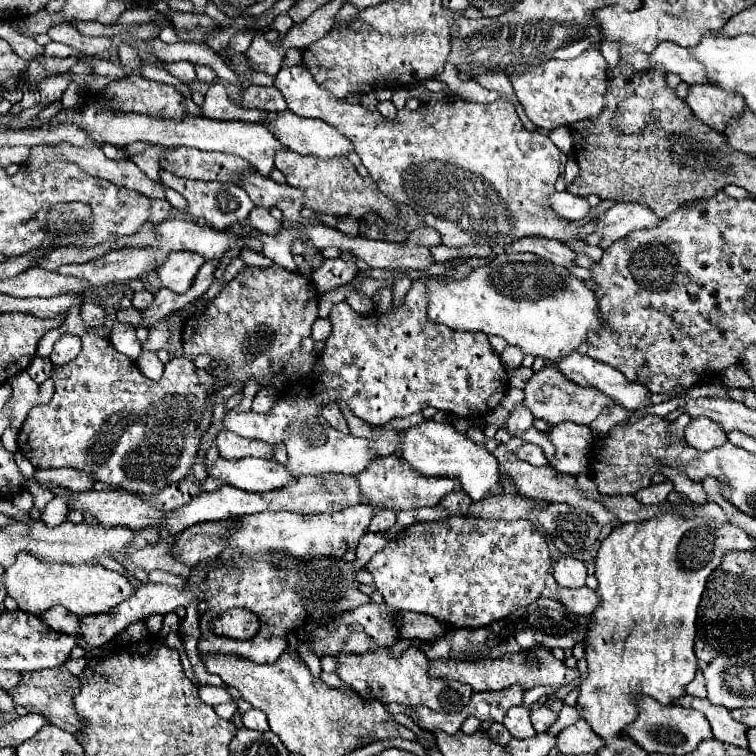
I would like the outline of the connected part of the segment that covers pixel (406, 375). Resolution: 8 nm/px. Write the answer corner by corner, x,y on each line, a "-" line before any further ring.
421,278
413,280
403,302
399,306
393,304
385,314
373,312
369,316
361,316
353,312
353,308
349,308
347,302
335,304
329,312
331,334
325,342
323,352
317,356
317,364
313,366
312,373
296,381
299,392
295,394
284,392
273,404
273,408
263,414
253,410
247,412
227,410
223,416
223,430
235,432
249,440
281,444
287,436
287,430
297,420
315,420
317,416
321,416
323,404
329,404
331,400
337,404
341,402
357,418
361,418
371,426
383,426
393,418
405,418
415,412
421,412
425,404
437,410
453,412
463,418
493,412
501,404
501,398
505,396
507,390
507,370
503,368
499,354
491,348
487,334
483,332
459,332
445,328
443,324
433,324
427,318
429,296
425,290
427,290
425,280

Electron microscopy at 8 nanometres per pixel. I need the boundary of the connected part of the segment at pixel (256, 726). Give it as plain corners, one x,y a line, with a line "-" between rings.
251,708
249,712
243,714
243,724
251,730
269,730
267,716
261,710
255,710
255,708

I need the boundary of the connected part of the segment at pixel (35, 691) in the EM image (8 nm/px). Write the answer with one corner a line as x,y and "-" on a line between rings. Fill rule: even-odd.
61,666
61,668
53,668
53,670
23,672
21,682
17,684
17,688
11,688
9,694
17,706
23,706
27,712
41,714
53,726
59,726
65,732
75,734
83,726
83,718
75,714
75,706
73,706
73,694
75,694
77,686
79,686
79,680
65,666

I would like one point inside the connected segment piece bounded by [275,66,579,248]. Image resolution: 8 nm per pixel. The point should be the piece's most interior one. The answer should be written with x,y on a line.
472,171

